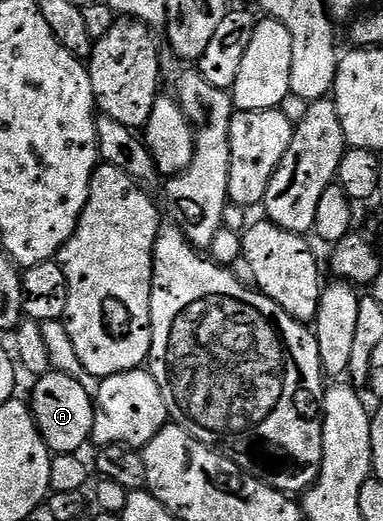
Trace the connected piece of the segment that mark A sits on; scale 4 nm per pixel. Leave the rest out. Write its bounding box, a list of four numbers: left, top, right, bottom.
[30,370,94,454]

